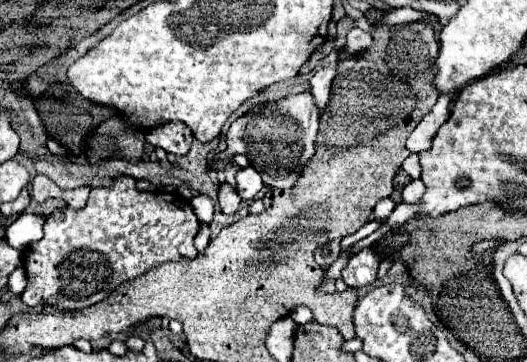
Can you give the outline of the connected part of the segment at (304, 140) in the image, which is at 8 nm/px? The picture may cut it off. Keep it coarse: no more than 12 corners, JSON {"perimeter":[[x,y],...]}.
{"perimeter":[[310,93],[256,105],[226,135],[272,189],[316,151]]}

